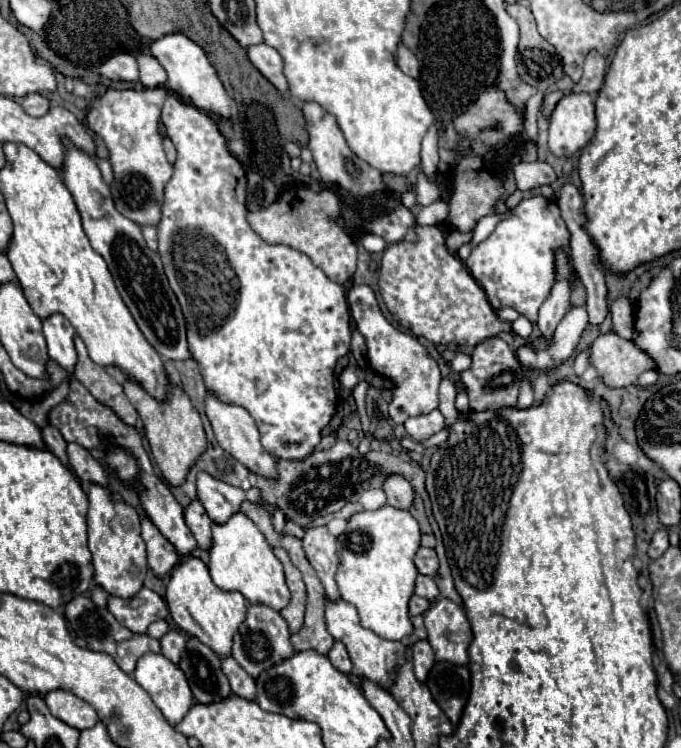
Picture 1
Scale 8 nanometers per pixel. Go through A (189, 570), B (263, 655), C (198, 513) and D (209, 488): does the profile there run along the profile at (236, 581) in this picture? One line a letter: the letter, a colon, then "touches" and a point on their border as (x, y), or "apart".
A: touches (223, 589)
B: touches (264, 605)
C: touches (211, 535)
D: touches (227, 519)

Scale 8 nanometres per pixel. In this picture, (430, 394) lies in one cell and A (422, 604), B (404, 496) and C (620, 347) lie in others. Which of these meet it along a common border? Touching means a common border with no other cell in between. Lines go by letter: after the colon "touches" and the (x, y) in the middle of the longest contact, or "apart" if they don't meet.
A: apart
B: apart
C: apart

